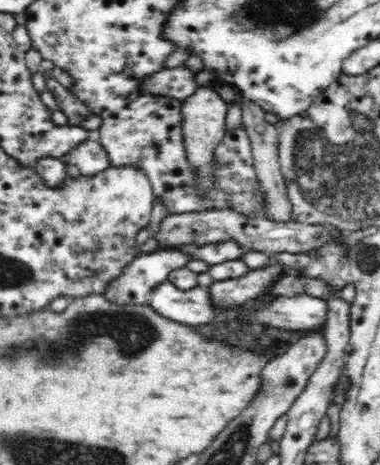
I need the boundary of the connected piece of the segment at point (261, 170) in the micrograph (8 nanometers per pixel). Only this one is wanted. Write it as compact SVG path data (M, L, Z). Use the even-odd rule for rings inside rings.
M226 82L216 83L213 86L213 90L217 91L217 94L219 94L227 104L237 102L237 104L242 105L242 124L245 130L247 130L247 134L249 134L252 155L254 157L254 171L256 172L260 186L263 188L263 191L265 191L264 197L266 198L266 203L268 203L267 211L269 218L275 220L275 222L288 223L293 221L293 206L289 204L289 198L287 198L286 182L281 172L278 157L277 125L273 125L265 120L266 111L260 105L245 99L241 92L237 91L237 89Z

